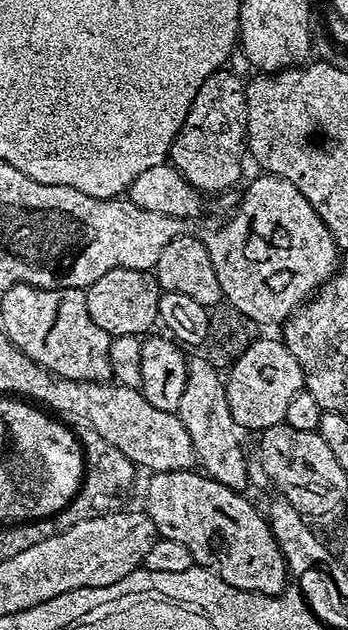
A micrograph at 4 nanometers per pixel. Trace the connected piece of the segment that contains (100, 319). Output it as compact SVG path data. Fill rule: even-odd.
M110 269L110 273L98 277L98 281L94 281L94 285L84 291L86 309L90 309L90 318L94 320L94 325L113 337L147 336L155 328L152 326L157 326L160 318L158 301L161 294L160 282L155 274L138 269Z

